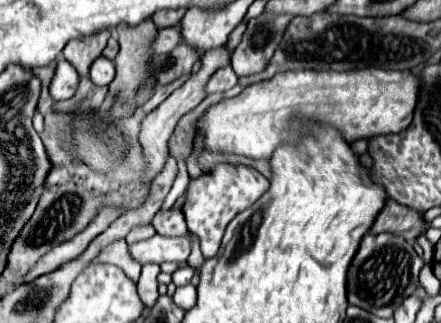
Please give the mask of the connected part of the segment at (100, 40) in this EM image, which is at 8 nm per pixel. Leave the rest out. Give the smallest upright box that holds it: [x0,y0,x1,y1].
[63,30,111,76]

